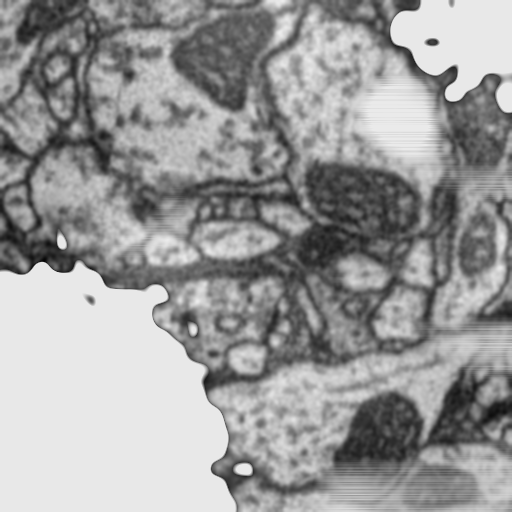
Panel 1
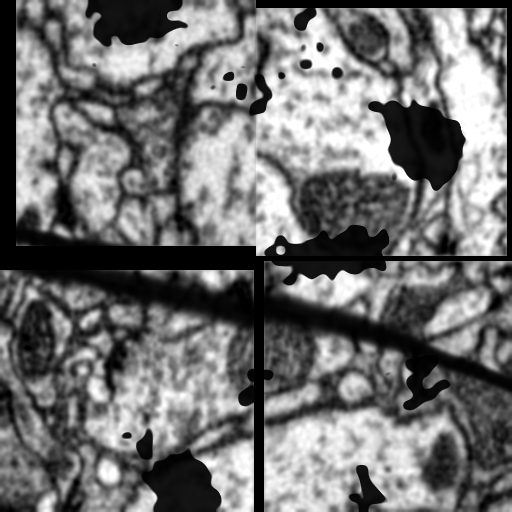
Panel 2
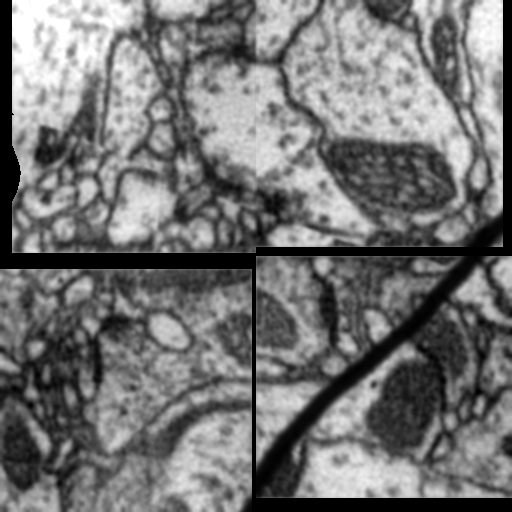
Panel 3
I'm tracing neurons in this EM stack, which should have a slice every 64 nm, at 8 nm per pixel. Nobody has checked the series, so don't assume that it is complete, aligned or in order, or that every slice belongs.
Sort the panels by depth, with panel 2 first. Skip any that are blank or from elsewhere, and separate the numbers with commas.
2, 3, 1

